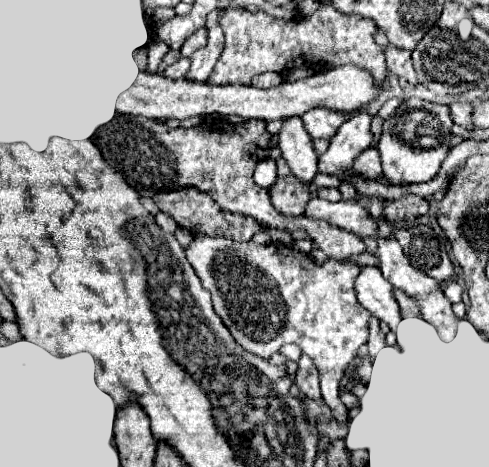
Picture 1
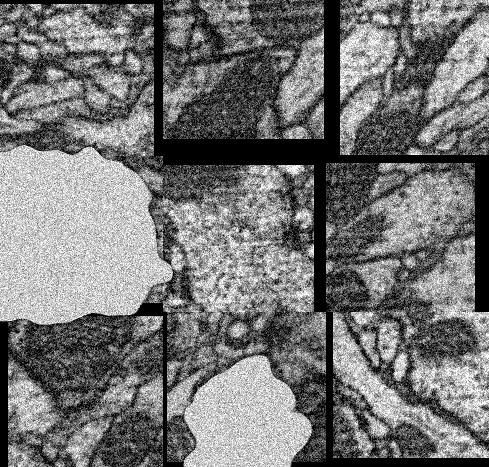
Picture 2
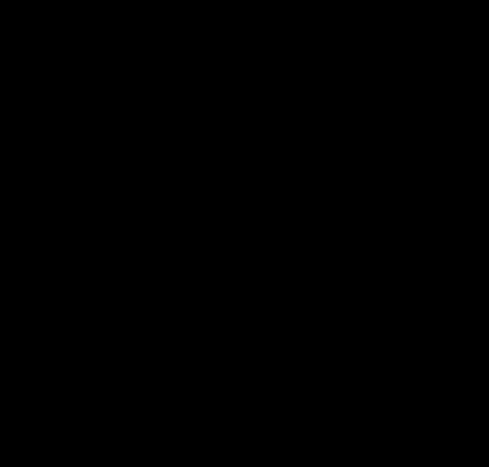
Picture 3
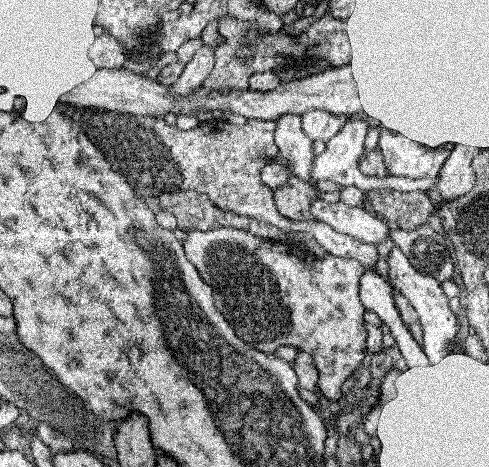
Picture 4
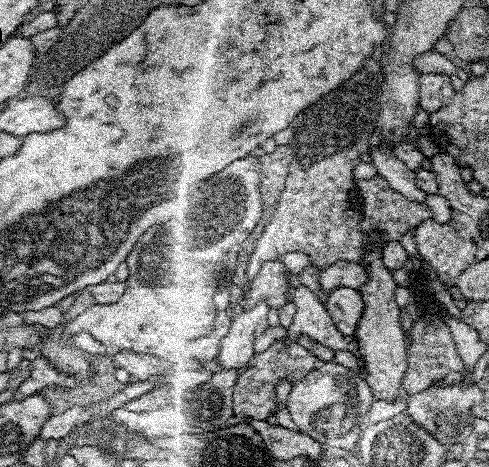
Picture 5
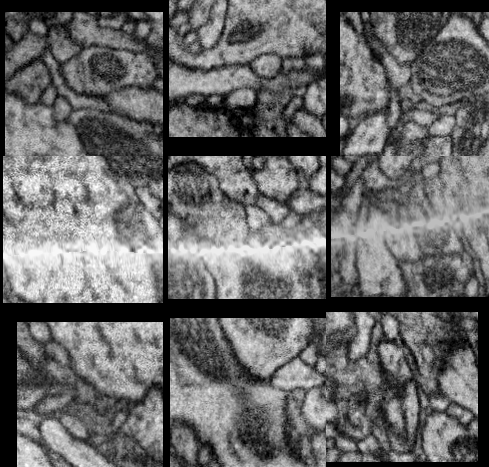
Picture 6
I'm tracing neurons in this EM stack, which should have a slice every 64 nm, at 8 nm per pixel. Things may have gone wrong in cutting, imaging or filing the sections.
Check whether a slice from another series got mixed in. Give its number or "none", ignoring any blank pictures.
2

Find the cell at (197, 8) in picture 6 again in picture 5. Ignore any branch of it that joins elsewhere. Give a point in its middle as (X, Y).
(426, 180)

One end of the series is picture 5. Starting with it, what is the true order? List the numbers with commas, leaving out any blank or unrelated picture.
5, 4, 1, 6

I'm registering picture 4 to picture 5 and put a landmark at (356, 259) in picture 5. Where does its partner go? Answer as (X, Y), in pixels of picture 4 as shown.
(271, 121)

